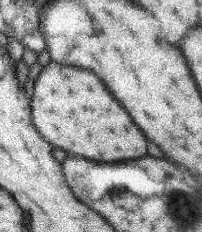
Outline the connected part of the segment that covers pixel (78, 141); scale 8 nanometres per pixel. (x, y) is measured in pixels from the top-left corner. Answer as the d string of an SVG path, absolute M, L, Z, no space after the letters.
M55 62L48 64L39 71L37 82L33 86L29 106L30 115L33 118L33 126L41 134L45 142L49 142L55 148L61 148L69 154L77 154L87 160L103 160L103 162L117 162L117 160L127 160L127 158L141 158L147 154L145 150L145 138L139 132L139 128L131 122L131 118L125 114L125 110L111 98L111 94L105 90L101 80L93 76L89 70L81 68L69 68L69 66L59 66Z

